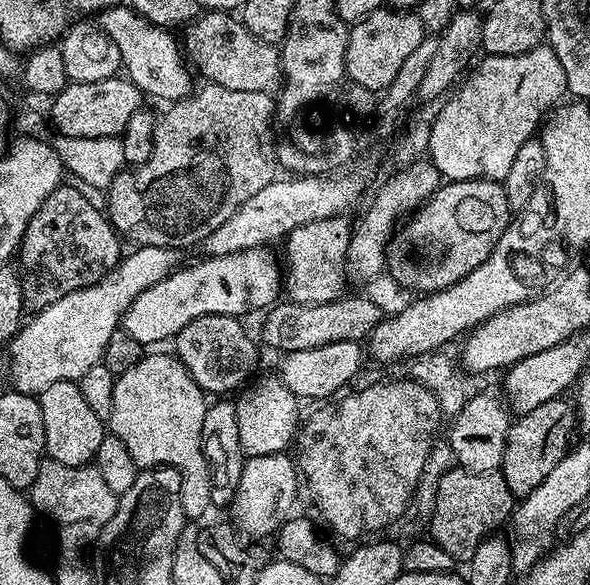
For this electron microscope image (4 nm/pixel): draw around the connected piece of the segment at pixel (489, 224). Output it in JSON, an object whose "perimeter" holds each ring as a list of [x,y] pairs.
{"perimeter":[[[494,179],[444,182],[410,216],[411,224],[400,226],[391,236],[385,252],[386,274],[391,274],[401,286],[419,291],[415,293],[443,291],[487,260],[512,218],[502,182]]]}

